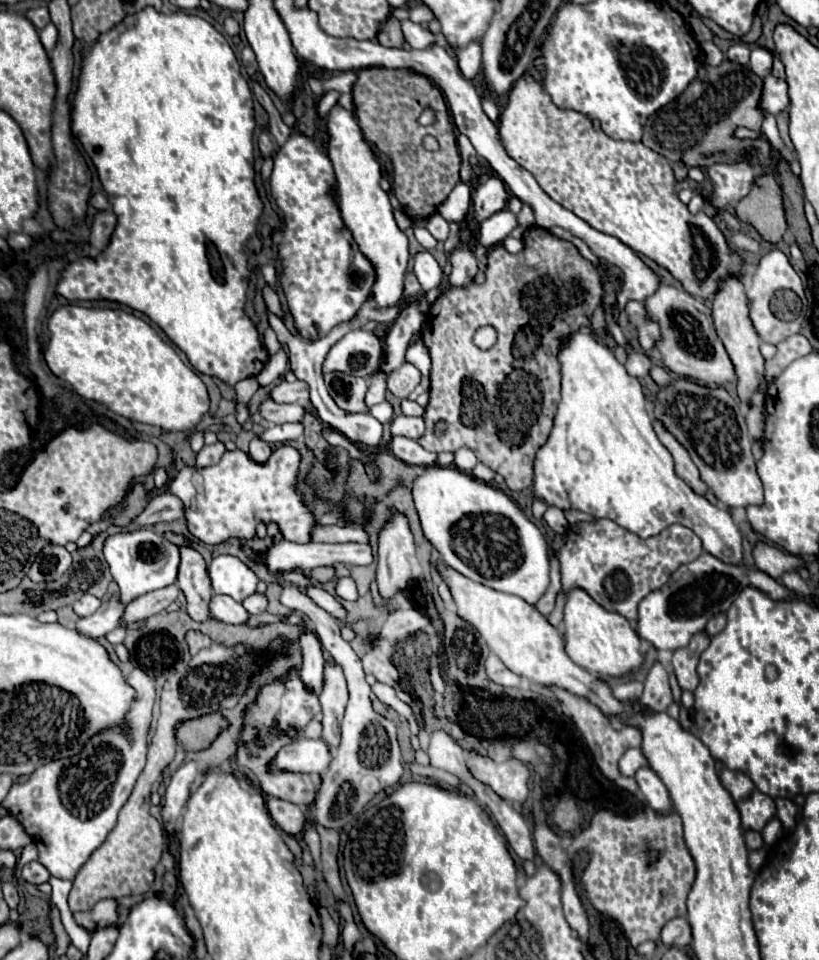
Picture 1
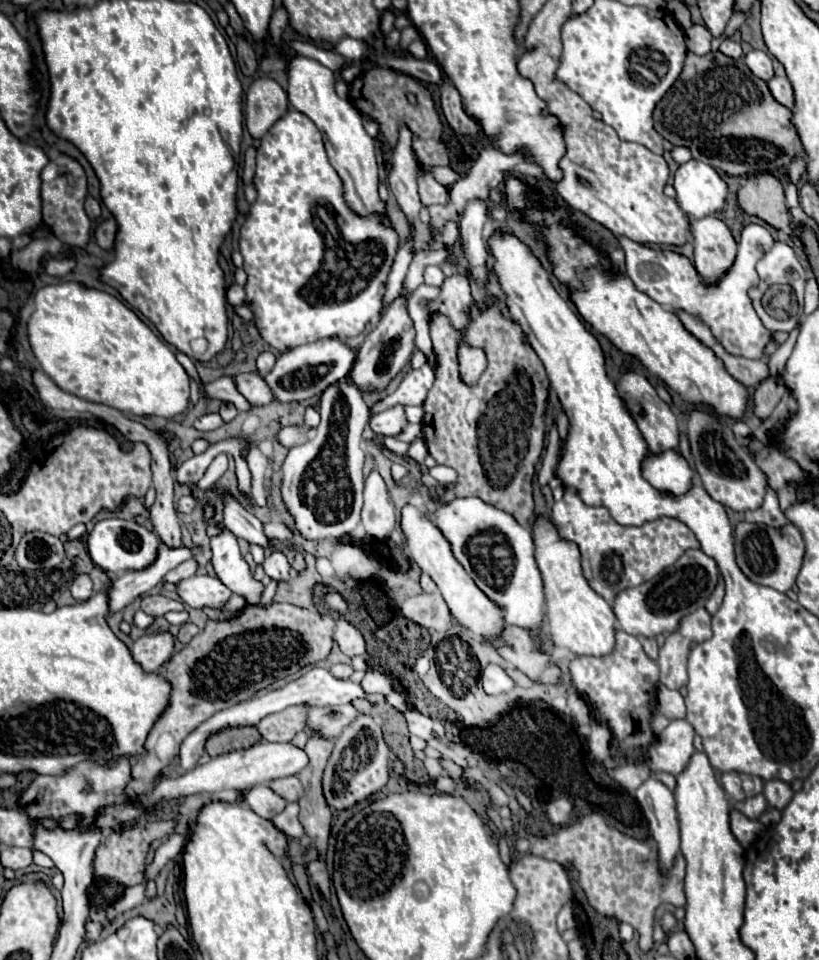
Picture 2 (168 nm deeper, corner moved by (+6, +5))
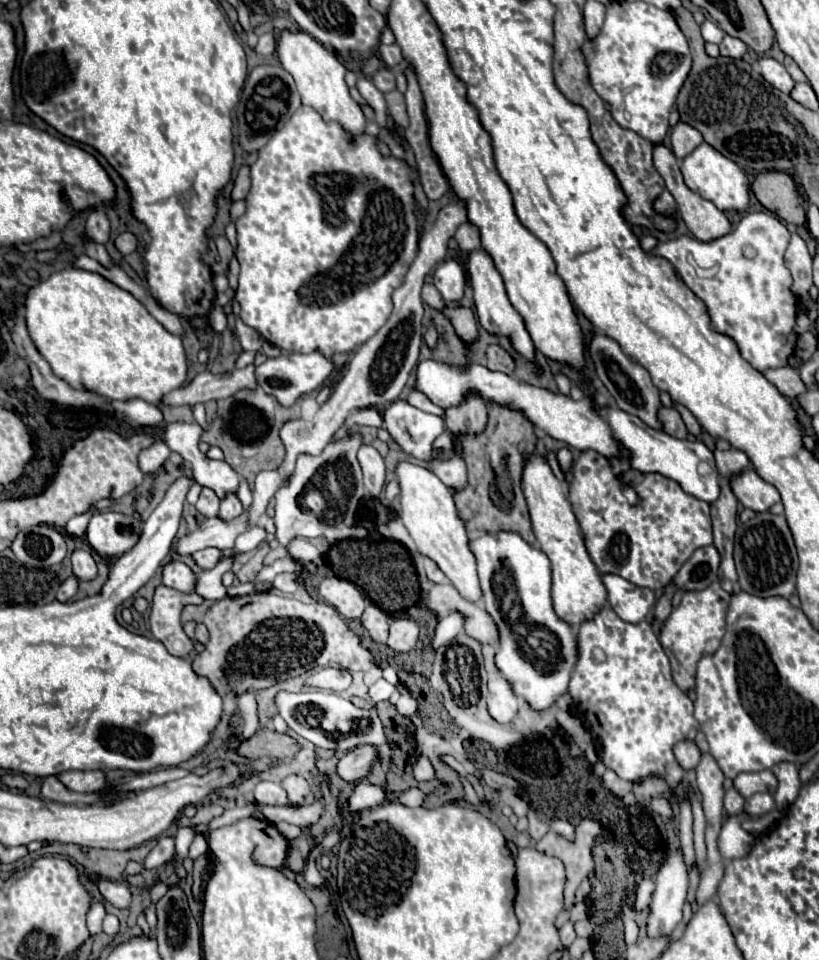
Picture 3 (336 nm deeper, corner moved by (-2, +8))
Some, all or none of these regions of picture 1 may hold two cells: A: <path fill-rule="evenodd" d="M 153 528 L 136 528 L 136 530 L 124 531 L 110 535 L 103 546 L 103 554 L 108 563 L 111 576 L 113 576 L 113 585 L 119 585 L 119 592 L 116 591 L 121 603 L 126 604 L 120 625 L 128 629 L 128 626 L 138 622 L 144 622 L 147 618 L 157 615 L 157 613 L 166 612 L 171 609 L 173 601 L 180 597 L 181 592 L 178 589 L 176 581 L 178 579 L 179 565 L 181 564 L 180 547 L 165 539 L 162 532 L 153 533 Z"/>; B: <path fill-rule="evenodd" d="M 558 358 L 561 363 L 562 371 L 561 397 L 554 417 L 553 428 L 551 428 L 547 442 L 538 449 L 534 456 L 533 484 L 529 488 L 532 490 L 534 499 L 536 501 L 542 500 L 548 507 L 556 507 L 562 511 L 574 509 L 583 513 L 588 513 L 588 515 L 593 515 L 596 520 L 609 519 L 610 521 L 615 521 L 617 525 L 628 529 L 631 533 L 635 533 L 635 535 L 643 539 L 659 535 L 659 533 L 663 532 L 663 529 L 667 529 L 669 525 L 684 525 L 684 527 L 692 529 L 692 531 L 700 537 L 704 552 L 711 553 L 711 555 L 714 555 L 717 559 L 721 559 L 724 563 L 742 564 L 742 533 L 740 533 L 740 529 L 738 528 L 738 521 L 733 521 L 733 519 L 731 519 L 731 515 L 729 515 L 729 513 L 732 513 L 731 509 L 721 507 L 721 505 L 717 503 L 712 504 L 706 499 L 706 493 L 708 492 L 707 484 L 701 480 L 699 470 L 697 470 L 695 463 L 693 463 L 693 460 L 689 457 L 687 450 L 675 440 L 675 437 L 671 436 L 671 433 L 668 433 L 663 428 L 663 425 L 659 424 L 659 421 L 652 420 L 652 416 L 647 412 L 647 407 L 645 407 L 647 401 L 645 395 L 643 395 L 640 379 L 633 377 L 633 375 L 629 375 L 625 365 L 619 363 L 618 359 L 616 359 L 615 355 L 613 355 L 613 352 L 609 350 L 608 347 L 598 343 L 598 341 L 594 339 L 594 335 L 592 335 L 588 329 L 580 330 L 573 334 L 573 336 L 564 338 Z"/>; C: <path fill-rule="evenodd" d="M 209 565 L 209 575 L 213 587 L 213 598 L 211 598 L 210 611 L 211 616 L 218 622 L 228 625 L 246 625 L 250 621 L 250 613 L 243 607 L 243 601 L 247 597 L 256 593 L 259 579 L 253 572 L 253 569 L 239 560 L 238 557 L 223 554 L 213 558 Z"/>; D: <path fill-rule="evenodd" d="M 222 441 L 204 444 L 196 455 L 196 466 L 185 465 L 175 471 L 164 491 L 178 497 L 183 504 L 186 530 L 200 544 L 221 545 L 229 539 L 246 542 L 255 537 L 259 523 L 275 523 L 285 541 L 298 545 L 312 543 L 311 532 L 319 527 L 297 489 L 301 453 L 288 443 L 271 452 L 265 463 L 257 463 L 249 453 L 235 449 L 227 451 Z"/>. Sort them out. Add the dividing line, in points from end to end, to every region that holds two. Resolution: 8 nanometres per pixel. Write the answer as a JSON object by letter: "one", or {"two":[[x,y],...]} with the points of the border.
{"A":{"two":[[175,584],[156,588],[151,592],[145,592],[126,604]]},"B":{"two":[[654,421],[652,427],[660,442],[670,452],[674,471],[696,492],[705,496]]},"C":{"two":[[213,594],[227,594],[241,604]]},"D":{"two":[[226,450],[220,459],[213,464],[196,467]]}}

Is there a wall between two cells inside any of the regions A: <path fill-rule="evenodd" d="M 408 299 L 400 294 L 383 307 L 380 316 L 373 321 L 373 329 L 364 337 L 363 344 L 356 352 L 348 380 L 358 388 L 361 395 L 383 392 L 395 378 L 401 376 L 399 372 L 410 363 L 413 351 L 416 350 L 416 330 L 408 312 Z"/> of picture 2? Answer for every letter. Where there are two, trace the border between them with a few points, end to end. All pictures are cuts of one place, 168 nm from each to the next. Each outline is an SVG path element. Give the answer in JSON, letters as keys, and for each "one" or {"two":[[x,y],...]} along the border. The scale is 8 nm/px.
{"A":"one"}

